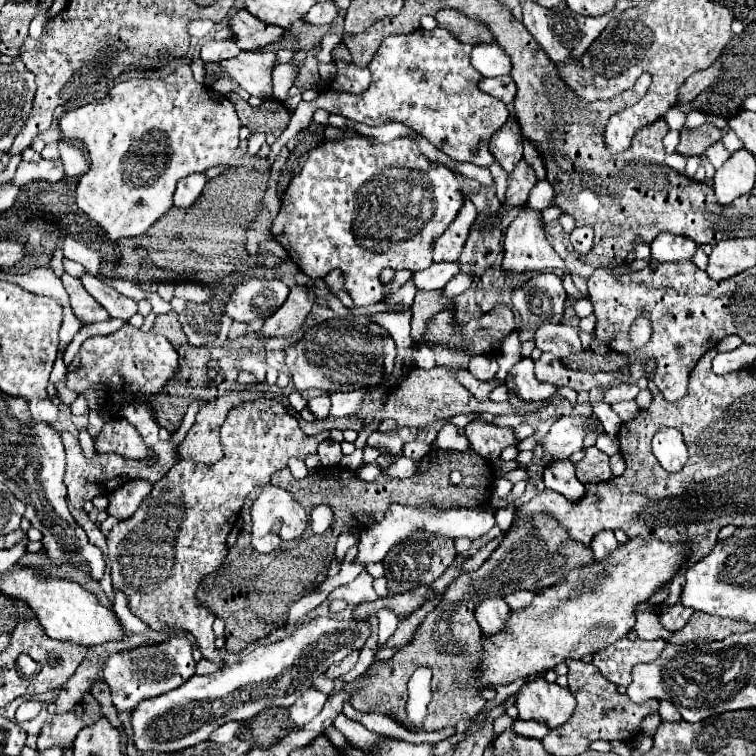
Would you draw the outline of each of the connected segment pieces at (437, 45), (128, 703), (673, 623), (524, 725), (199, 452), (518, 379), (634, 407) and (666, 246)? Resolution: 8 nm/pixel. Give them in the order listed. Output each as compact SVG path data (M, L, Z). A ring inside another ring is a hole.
M438 27L432 31L390 35L382 41L378 53L370 61L370 87L360 95L322 91L314 105L328 113L378 127L386 121L402 121L418 131L440 151L456 161L488 167L494 163L488 141L508 119L508 107L482 93L478 81L482 75L470 65L472 47L460 43L450 31Z
M174 631L162 643L150 643L142 647L134 647L130 651L116 651L106 657L104 663L104 681L110 687L114 707L118 711L128 711L138 701L146 701L154 695L164 695L194 675L196 661L192 657L192 643L184 633Z
M680 601L674 605L674 607L668 607L664 613L658 613L660 615L660 623L664 629L668 631L680 631L692 617L694 609L686 609Z
M514 721L510 731L514 731L516 735L522 735L522 737L534 737L534 739L542 739L550 729L538 721Z
M228 391L226 395L202 405L196 415L194 427L188 431L180 447L182 459L192 459L204 465L216 463L222 457L220 427L230 407L238 405L240 401L246 401L246 391Z
M522 359L516 367L512 367L508 375L508 387L516 389L524 401L542 401L550 399L558 389L556 385L542 383L534 377L534 361L532 359Z
M634 400L622 401L614 404L612 407L623 422L632 421L632 419L635 419L640 412L640 408Z
M660 233L650 243L650 249L656 261L686 261L694 257L698 245L688 237L676 233Z

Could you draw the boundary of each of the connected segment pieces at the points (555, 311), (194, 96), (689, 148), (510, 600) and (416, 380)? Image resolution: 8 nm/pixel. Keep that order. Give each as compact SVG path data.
M538 273L522 287L512 291L512 303L522 315L520 329L560 323L566 303L562 279L554 273Z
M182 63L166 77L134 77L114 85L110 89L110 97L104 101L66 111L60 119L60 129L64 139L82 141L88 151L90 169L78 181L76 203L98 227L102 227L110 241L142 235L172 207L172 195L178 179L230 163L240 143L240 121L234 105L218 91L196 83L188 63Z
M704 123L702 127L698 127L694 131L682 129L676 151L682 155L702 155L706 147L710 147L712 143L716 143L720 139L722 139L722 131L712 123Z
M516 591L516 593L506 595L504 601L510 605L512 611L516 611L516 609L526 609L528 605L532 605L534 593L530 593L530 591Z
M412 367L412 369L408 371L408 375L404 377L404 381L402 381L398 387L394 387L388 394L386 403L382 405L382 409L376 411L364 420L342 417L335 420L325 418L316 419L316 421L304 421L299 413L288 407L289 403L285 395L270 392L261 393L260 396L262 395L263 397L274 397L283 403L290 413L292 413L296 419L299 419L298 422L300 427L302 427L302 431L308 433L308 435L322 433L322 431L332 429L339 429L341 431L352 429L360 431L364 425L368 425L368 423L372 423L372 421L384 421L384 419L394 419L398 427L416 427L416 429L422 429L422 427L426 427L426 425L430 425L430 423L440 421L440 417L442 417L442 419L444 419L444 417L454 417L454 411L483 411L496 416L502 416L511 414L521 415L524 411L530 409L530 403L521 403L517 408L512 407L508 401L494 402L487 399L480 403L466 387L462 387L456 379L450 377L450 373L446 371L446 367L432 367L432 369L428 369L428 371L426 371L426 369L420 369L420 367Z

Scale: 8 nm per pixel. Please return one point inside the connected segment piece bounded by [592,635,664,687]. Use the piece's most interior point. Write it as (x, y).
(615, 662)

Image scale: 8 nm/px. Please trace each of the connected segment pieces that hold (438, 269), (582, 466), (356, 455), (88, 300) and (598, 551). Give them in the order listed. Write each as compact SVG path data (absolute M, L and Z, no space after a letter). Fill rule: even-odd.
M440 261L432 263L428 269L414 273L414 283L418 289L432 291L442 289L458 273L458 261Z
M588 447L584 459L576 463L576 477L582 483L600 483L610 479L610 457L596 447Z
M356 449L352 454L343 456L340 467L351 471L357 471L363 461L363 449Z
M64 272L61 281L64 289L70 295L70 305L74 307L74 313L82 319L82 323L96 323L96 321L106 321L108 319L106 309L98 301L94 301L94 297L90 297L84 291L82 283L76 277Z
M602 531L598 533L594 539L592 539L592 551L594 551L594 557L596 561L604 561L606 557L610 557L610 553L614 553L614 549L618 547L618 541L614 537L614 533L610 531Z

